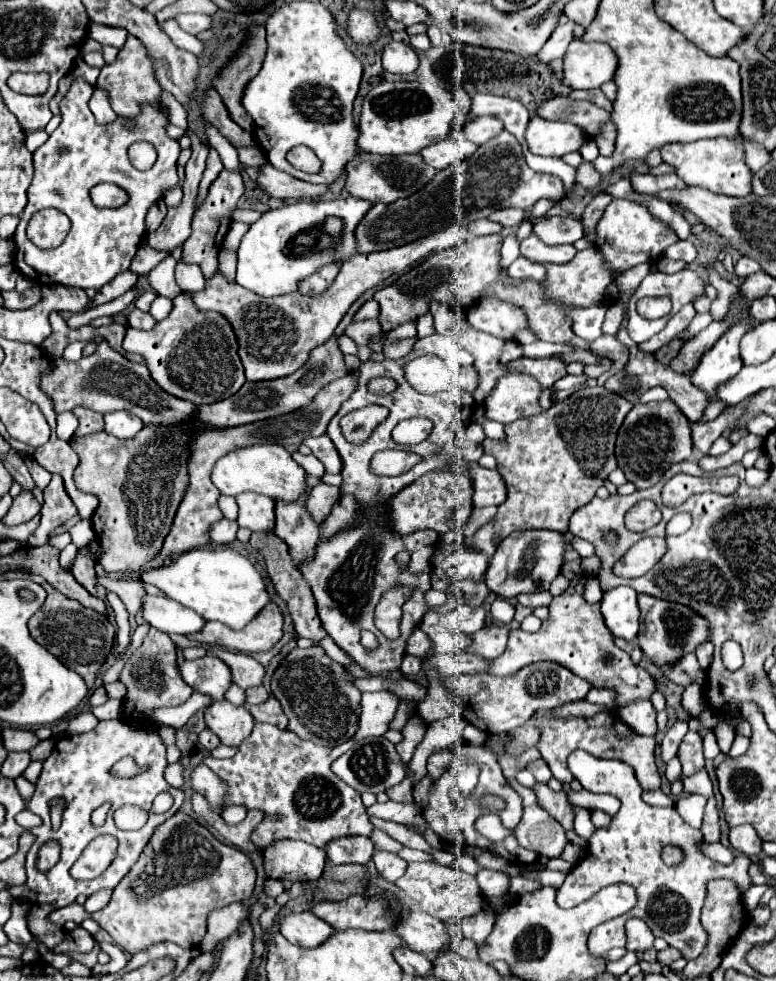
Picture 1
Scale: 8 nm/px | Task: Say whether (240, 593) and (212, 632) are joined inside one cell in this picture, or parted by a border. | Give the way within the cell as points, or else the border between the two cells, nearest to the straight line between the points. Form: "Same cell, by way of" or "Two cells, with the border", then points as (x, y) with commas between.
Two cells, with the border (206, 621), (218, 621), (231, 629), (241, 630), (245, 625), (252, 622), (257, 613), (267, 603), (271, 602)

